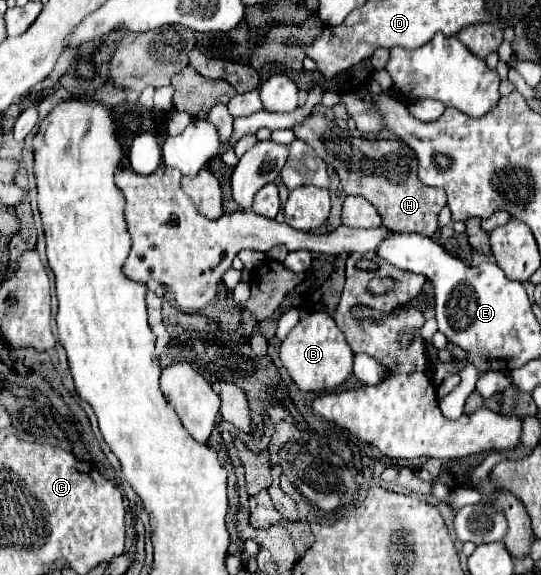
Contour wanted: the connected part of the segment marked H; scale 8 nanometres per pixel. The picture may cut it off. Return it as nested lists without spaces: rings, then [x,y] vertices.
[[[309,115],[293,131],[299,139],[307,141],[327,165],[337,171],[347,195],[361,195],[379,211],[385,227],[395,231],[417,231],[429,237],[437,233],[437,215],[447,205],[447,195],[443,189],[427,187],[419,181],[417,155],[405,141],[371,141],[349,137],[333,121],[327,121],[319,115]]]

